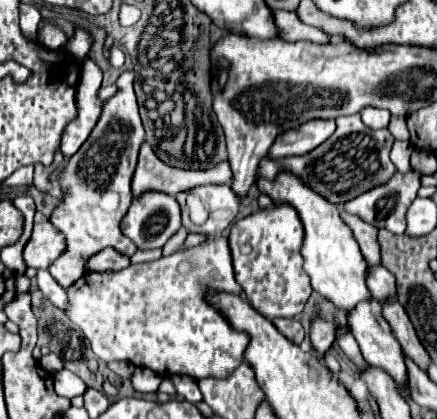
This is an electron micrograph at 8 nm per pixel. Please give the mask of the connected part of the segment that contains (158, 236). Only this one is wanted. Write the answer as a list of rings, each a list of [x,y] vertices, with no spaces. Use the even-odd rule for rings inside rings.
[[[144,193],[132,201],[120,229],[138,249],[146,251],[162,249],[180,227],[180,207],[172,195]]]

